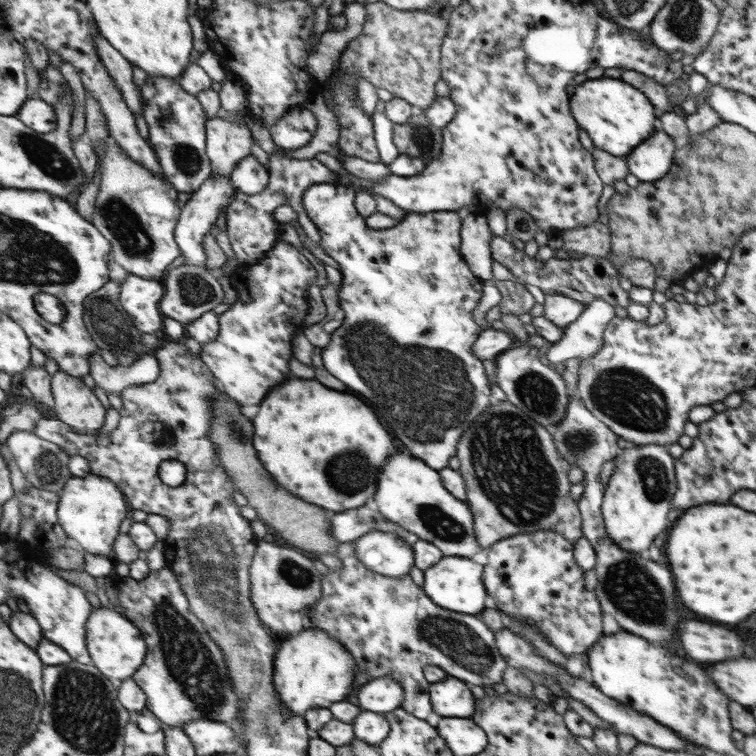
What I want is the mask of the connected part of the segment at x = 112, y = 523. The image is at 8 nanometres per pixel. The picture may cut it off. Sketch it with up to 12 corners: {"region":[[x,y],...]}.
{"region":[[72,477],[59,519],[87,553],[114,556],[132,505],[111,478]]}

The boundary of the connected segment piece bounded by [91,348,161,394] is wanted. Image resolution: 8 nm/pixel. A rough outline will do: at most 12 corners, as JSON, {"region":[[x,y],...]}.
{"region":[[102,348],[91,358],[91,375],[110,392],[150,384],[161,375],[153,351],[132,366],[110,366]]}

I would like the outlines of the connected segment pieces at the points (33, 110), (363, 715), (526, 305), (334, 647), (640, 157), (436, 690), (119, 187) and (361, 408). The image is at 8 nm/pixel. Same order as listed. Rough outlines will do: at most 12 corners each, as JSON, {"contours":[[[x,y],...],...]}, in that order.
{"contours":[[[28,99],[18,118],[41,134],[59,128],[60,112]],[[362,710],[352,721],[356,740],[378,747],[391,723]],[[495,278],[502,314],[520,316],[534,306],[525,284]],[[322,628],[276,658],[286,708],[305,716],[350,696],[355,658]],[[652,134],[624,158],[641,182],[660,180],[672,166],[674,140]],[[449,676],[430,682],[433,711],[471,718],[476,699],[468,684]],[[106,141],[93,222],[129,273],[183,256],[180,192]],[[318,380],[278,386],[256,448],[282,486],[361,507],[394,452],[378,416]]]}

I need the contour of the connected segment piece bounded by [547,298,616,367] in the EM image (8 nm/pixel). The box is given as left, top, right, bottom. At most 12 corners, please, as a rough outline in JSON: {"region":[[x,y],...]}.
{"region":[[597,298],[563,328],[547,358],[586,360],[603,347],[614,306]]}

